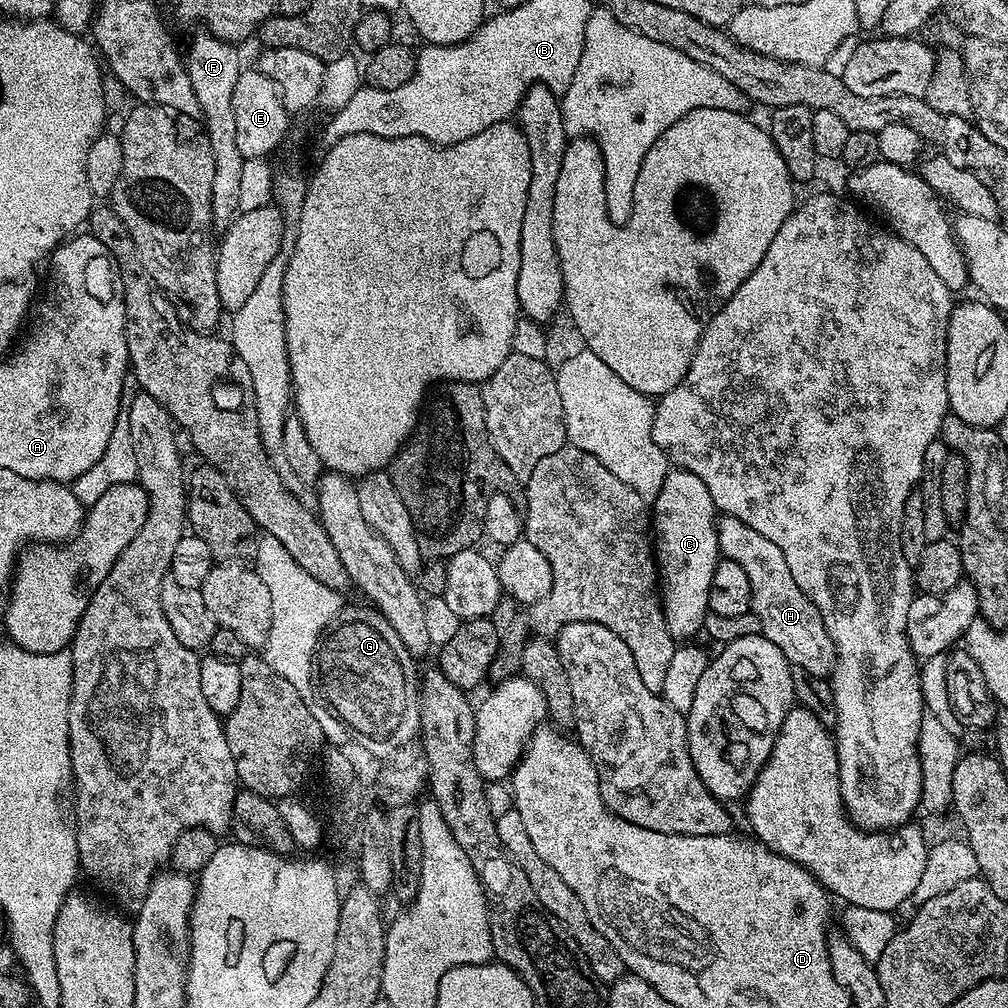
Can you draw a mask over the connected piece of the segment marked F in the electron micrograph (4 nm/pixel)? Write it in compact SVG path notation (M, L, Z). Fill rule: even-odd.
M200 30L192 40L188 52L186 48L186 67L190 86L194 86L194 94L198 98L202 127L210 138L210 150L214 154L214 182L210 182L210 206L212 207L212 223L217 229L223 230L232 225L232 219L240 212L238 198L240 196L240 179L242 178L242 166L245 158L238 151L238 141L234 137L238 135L238 125L234 123L234 86L238 82L238 74L242 70L237 45L228 44L225 40L219 40L213 32Z

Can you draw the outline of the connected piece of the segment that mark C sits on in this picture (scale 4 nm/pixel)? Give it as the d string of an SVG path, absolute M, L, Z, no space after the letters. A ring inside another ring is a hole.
M673 467L662 482L655 500L650 504L650 532L654 537L654 555L658 569L658 587L660 604L664 608L666 630L670 630L672 639L677 642L688 642L696 635L701 635L704 620L708 617L708 599L710 598L710 578L714 578L714 566L722 559L718 546L716 521L718 510L706 490L706 482L685 468Z

